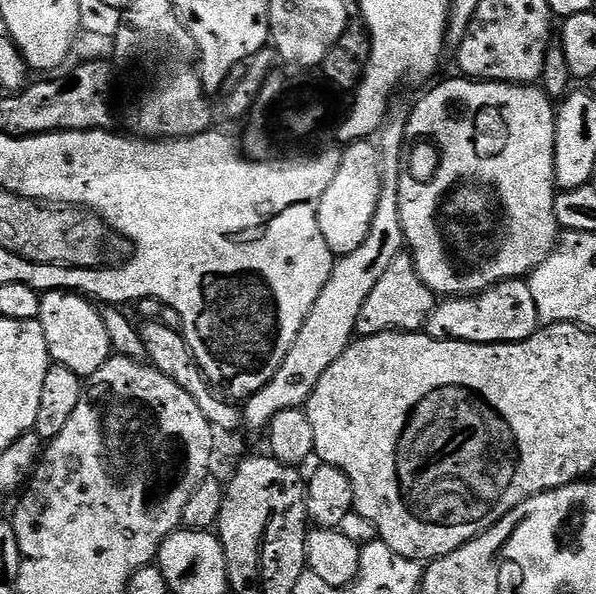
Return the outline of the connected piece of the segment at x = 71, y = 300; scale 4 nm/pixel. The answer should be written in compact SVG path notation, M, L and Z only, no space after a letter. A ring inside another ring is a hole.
M48 289L40 296L38 320L41 327L45 327L45 343L51 352L52 362L56 365L69 367L78 377L90 379L93 374L113 356L111 336L103 322L102 312L81 293L72 293L65 289Z

